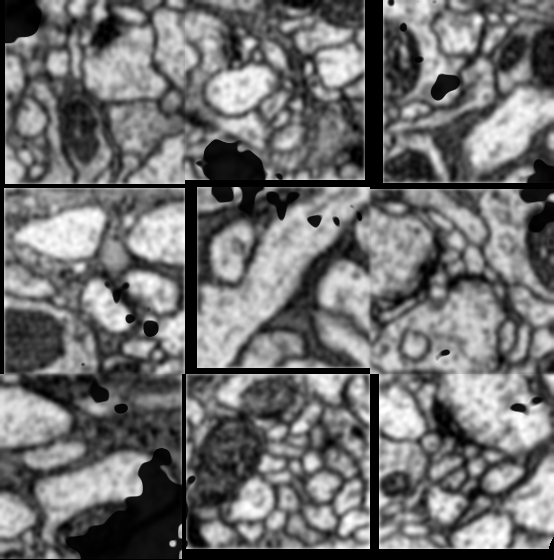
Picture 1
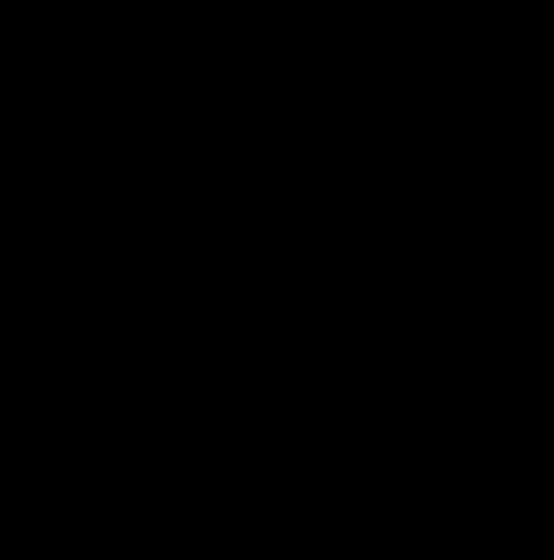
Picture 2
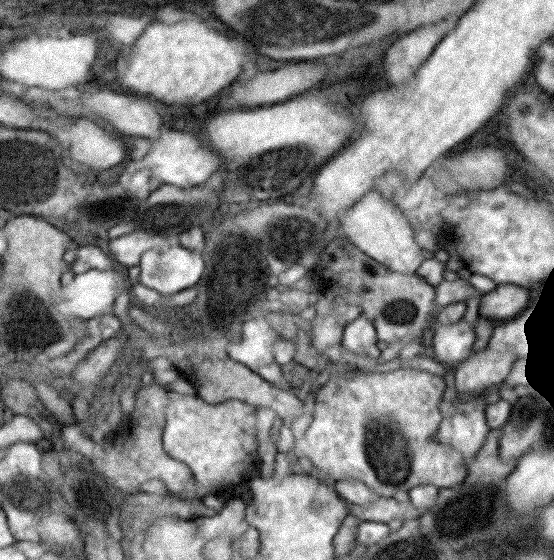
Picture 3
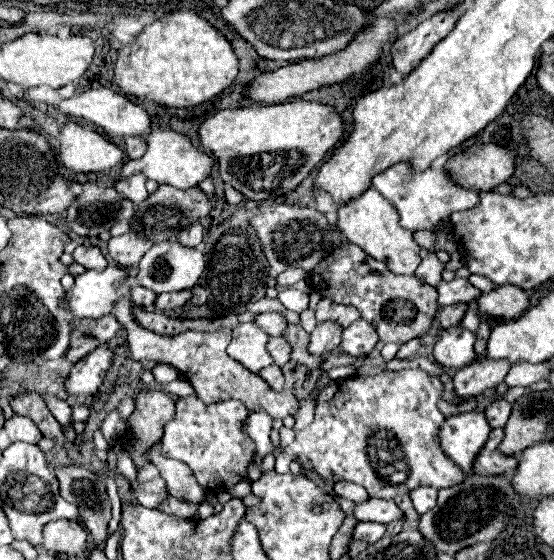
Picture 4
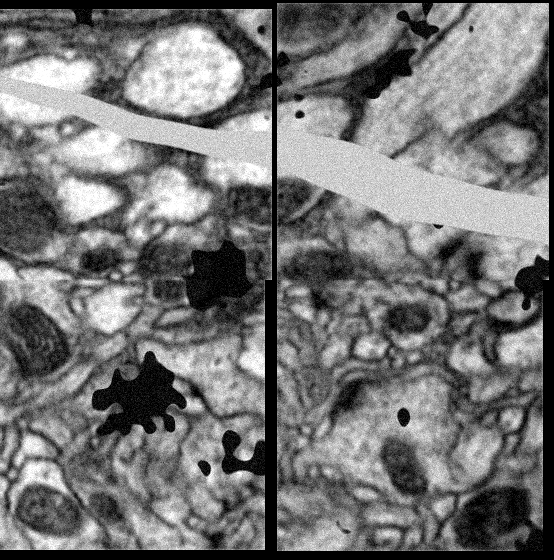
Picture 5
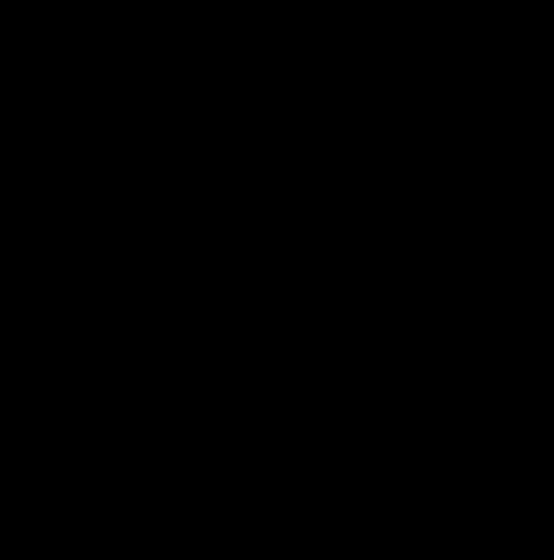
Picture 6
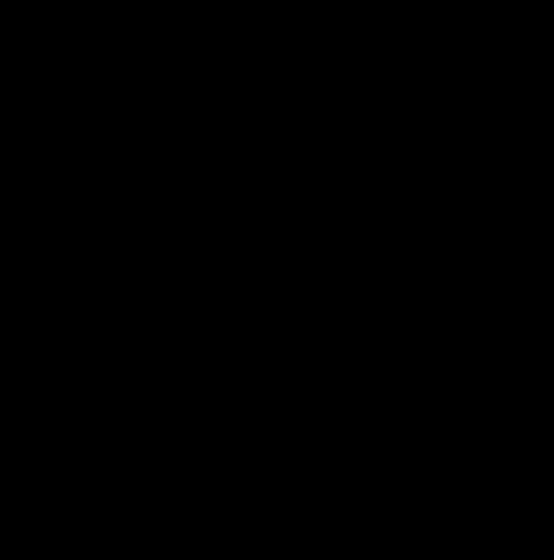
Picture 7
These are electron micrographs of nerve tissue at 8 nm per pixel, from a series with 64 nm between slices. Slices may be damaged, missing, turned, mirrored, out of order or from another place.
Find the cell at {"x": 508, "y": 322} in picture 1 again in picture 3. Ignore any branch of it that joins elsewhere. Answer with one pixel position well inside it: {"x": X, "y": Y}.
{"x": 345, "y": 541}

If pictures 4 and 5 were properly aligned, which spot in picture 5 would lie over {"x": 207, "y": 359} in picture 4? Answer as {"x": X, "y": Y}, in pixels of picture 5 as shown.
{"x": 219, "y": 372}

